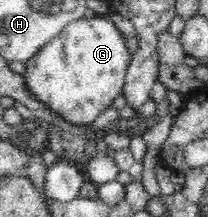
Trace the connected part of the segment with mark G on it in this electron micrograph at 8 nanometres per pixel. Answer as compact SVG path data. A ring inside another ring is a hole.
M105 16L81 18L65 26L26 62L26 88L69 124L93 124L121 95L132 54L122 32Z

